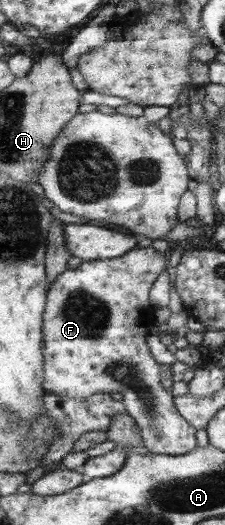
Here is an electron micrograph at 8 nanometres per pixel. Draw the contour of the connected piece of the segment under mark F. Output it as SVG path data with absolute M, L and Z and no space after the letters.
M147 246L140 248L137 247L135 250L131 250L131 252L125 254L125 256L121 256L121 258L84 261L77 268L67 269L63 274L60 274L48 290L48 302L44 317L44 386L47 388L49 393L55 393L69 398L91 398L91 396L95 396L95 394L120 392L123 396L124 403L127 405L127 413L135 418L137 425L139 425L139 428L141 429L144 446L150 452L155 454L183 455L193 452L199 446L197 440L197 432L199 429L191 426L191 423L185 419L178 410L177 404L174 402L175 396L167 392L165 386L161 384L161 380L163 380L163 372L169 370L171 373L171 365L159 364L159 362L153 358L153 354L151 354L151 350L149 350L149 344L147 344L147 336L154 332L156 326L155 311L157 309L153 304L151 304L149 292L151 292L155 280L157 280L165 270L165 252L160 252L151 246Z

